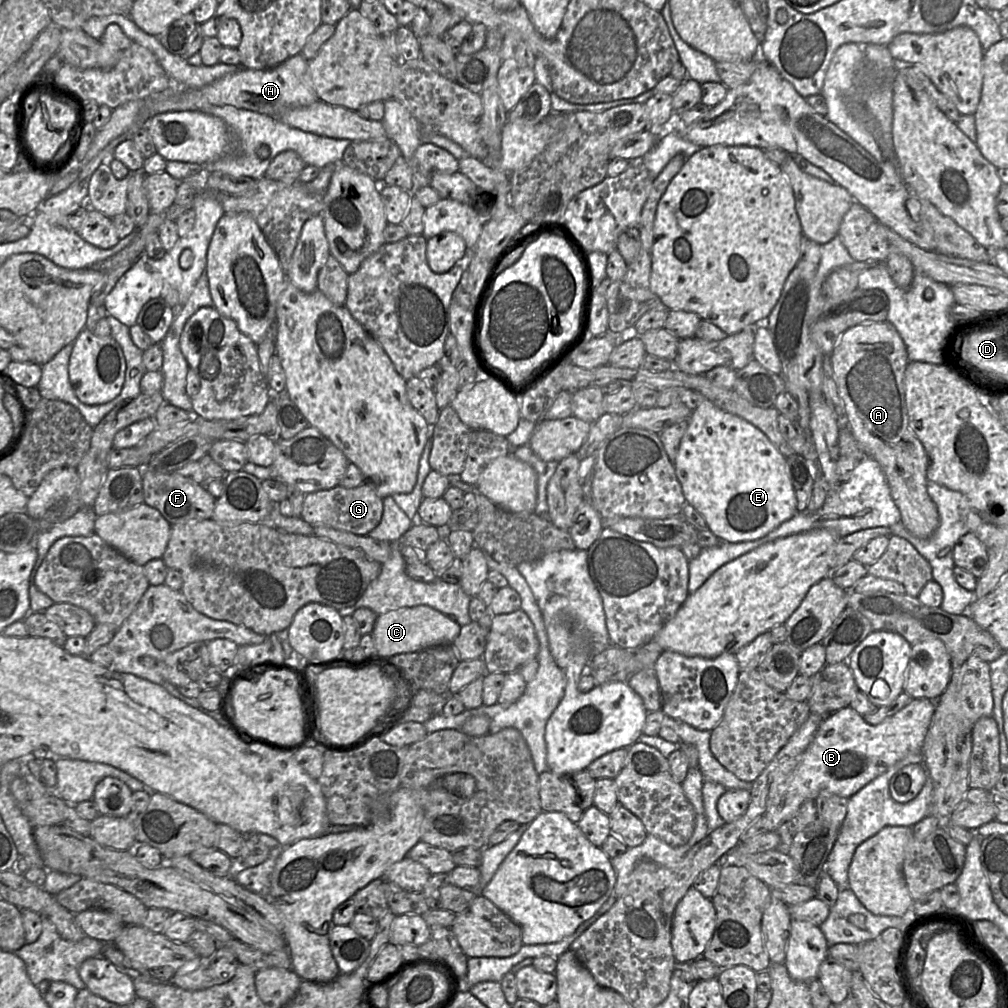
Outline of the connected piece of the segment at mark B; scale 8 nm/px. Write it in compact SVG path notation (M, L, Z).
M913 699L882 723L872 725L851 707L827 716L793 774L788 790L779 791L772 806L762 816L764 832L778 827L797 815L808 800L815 800L821 791L850 798L898 761L912 754L922 754L922 748L935 710L935 701Z

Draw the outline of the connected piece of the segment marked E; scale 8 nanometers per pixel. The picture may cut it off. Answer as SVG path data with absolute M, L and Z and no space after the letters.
M703 399L703 401L692 411L687 423L688 426L679 444L673 465L686 502L704 517L707 527L714 535L731 543L757 540L766 536L769 532L776 529L783 522L791 519L799 512L797 510L795 491L786 471L786 457L773 445L769 438L759 428L735 414L728 413L718 408L707 399Z

